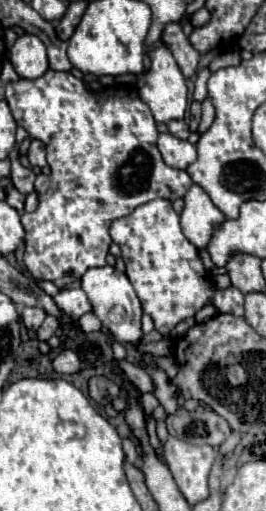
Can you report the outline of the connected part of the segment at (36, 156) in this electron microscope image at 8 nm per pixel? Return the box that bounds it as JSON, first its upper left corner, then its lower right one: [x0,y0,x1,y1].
[28,141,46,167]

